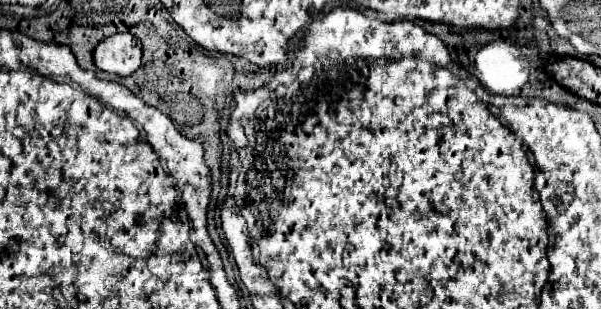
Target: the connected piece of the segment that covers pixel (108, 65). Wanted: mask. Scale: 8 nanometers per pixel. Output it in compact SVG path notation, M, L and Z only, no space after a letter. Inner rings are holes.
M115 33L97 45L93 57L99 69L127 77L141 65L141 41L131 33Z

